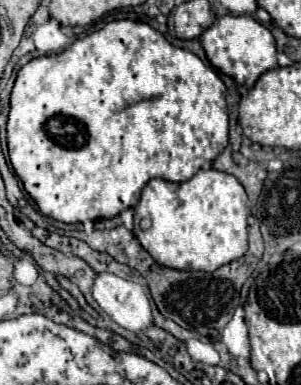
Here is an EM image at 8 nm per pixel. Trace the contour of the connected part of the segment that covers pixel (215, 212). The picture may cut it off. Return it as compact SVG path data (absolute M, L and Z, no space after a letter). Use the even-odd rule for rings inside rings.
M199 169L189 181L173 183L165 179L151 179L135 207L133 233L145 251L159 263L181 271L215 271L247 251L247 193L237 177L217 169Z

